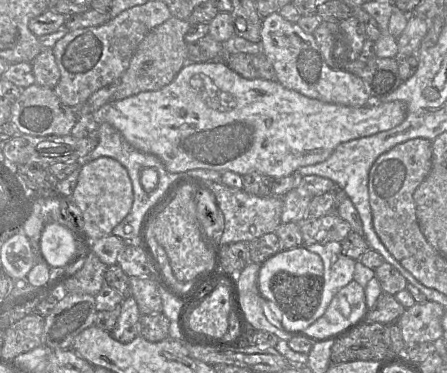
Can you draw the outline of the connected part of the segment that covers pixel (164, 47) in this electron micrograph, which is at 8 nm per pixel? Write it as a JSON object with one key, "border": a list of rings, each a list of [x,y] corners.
{"border":[[[171,16],[154,27],[138,45],[112,101],[121,100],[144,91],[158,90],[169,84],[188,62],[188,44],[185,35],[191,24]]]}

